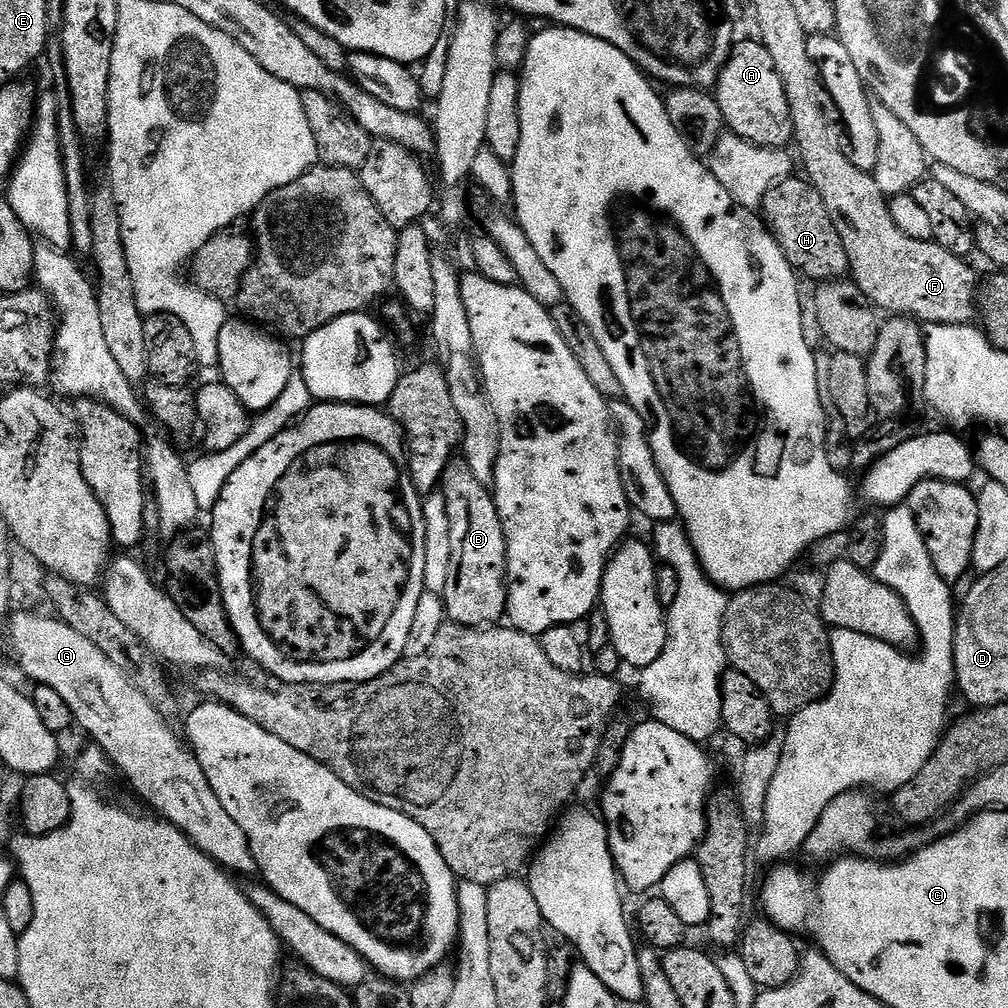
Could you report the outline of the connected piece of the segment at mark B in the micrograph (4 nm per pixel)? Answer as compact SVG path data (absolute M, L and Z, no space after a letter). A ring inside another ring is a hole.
M454 458L448 463L438 488L446 498L446 514L450 518L450 579L442 594L447 619L467 628L499 625L508 611L508 547L492 493L470 474L470 466L463 458Z

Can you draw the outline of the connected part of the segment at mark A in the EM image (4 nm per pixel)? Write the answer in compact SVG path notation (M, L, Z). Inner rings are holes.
M759 39L733 43L732 52L714 85L714 95L731 135L760 148L787 149L793 143L790 102L786 102L786 90L782 78L778 78L778 70L774 70L770 50L766 50Z

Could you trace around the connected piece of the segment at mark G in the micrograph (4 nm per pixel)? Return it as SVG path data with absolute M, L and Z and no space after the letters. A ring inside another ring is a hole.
M17 611L15 615L7 621L6 625L8 625L8 644L12 647L12 656L20 663L21 670L32 679L31 683L33 685L45 684L46 686L50 686L50 690L58 690L58 695L66 701L66 706L70 706L72 719L78 725L78 728L80 724L81 730L92 739L89 741L91 741L95 747L99 748L101 752L108 755L111 767L115 769L115 771L117 768L117 770L128 779L129 786L153 808L149 809L151 809L159 819L166 820L169 824L174 825L174 827L176 827L176 829L178 829L178 831L180 831L195 848L202 854L209 856L209 858L213 860L215 864L220 865L225 872L229 874L241 872L242 875L248 876L251 872L255 873L257 871L256 863L254 862L254 854L250 850L250 842L246 838L246 834L242 834L242 826L238 826L238 822L234 822L234 818L230 818L230 814L226 814L226 806L222 806L222 802L218 802L218 794L214 794L210 782L206 782L206 774L200 769L200 764L196 761L196 755L192 752L191 747L189 747L181 737L180 741L179 738L172 733L172 728L168 725L171 723L169 723L165 717L161 716L158 710L154 710L154 706L152 706L150 702L147 701L146 697L143 696L142 692L135 687L132 678L129 677L127 673L123 672L122 669L119 669L118 666L116 666L114 662L112 662L110 658L94 644L94 642L90 642L87 638L82 638L81 634L72 630L70 626L64 624L59 618L52 620L41 616L37 612Z

